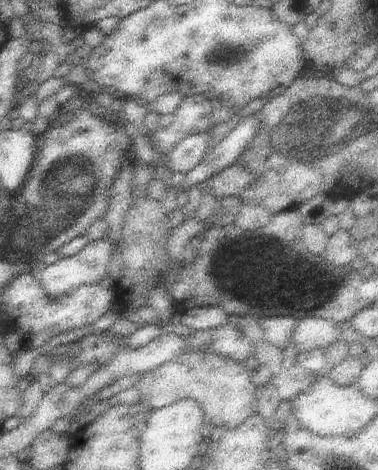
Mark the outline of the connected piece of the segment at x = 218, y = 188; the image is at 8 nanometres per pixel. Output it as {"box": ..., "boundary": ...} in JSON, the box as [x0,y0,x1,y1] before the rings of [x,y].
{"box":[207,163,253,201],"boundary":[[[235,163],[217,173],[207,183],[207,187],[211,195],[220,201],[229,196],[237,197],[245,187],[251,187],[251,183],[253,183],[253,175],[247,169],[243,169],[239,163]]]}

